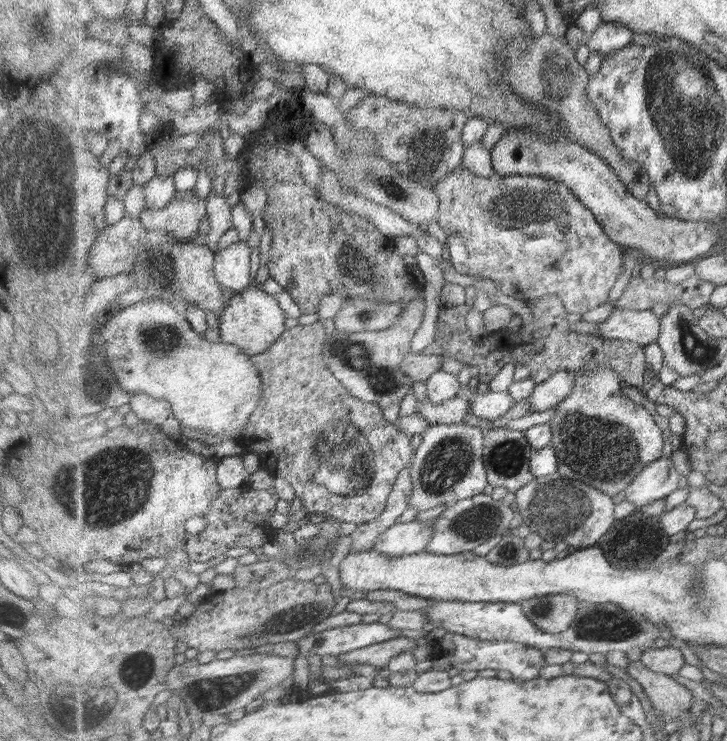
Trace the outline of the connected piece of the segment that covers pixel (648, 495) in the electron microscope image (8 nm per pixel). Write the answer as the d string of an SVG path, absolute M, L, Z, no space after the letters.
M661 457L646 466L626 488L625 499L635 506L653 504L679 488L681 476L670 457Z

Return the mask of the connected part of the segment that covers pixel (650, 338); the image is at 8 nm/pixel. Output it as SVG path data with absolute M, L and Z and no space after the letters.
M615 308L611 315L597 324L600 337L611 340L636 342L639 346L649 346L658 341L661 334L661 319L649 310L629 310Z

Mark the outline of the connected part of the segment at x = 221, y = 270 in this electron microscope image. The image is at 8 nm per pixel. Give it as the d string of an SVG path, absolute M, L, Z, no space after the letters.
M242 240L217 250L214 271L227 289L240 293L253 284L249 272L251 250L251 246Z

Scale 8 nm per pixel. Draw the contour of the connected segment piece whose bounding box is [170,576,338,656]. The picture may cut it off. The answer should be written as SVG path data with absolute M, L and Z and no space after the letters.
M292 576L290 579L283 580L279 584L275 584L270 588L264 590L245 590L238 587L234 587L231 590L218 593L213 598L205 599L201 604L196 607L196 610L191 613L187 618L175 618L174 625L171 626L170 631L175 634L177 640L186 642L191 648L200 652L207 652L212 650L218 653L219 656L225 656L241 648L254 648L261 645L274 645L281 643L281 640L287 640L283 636L287 634L279 634L280 632L273 632L269 630L271 620L275 619L275 616L281 614L281 612L287 612L291 608L297 608L297 606L305 606L306 604L318 603L324 606L327 604L329 608L332 608L337 604L335 599L335 592L331 588L331 584L313 584L313 582L301 582L296 580Z

